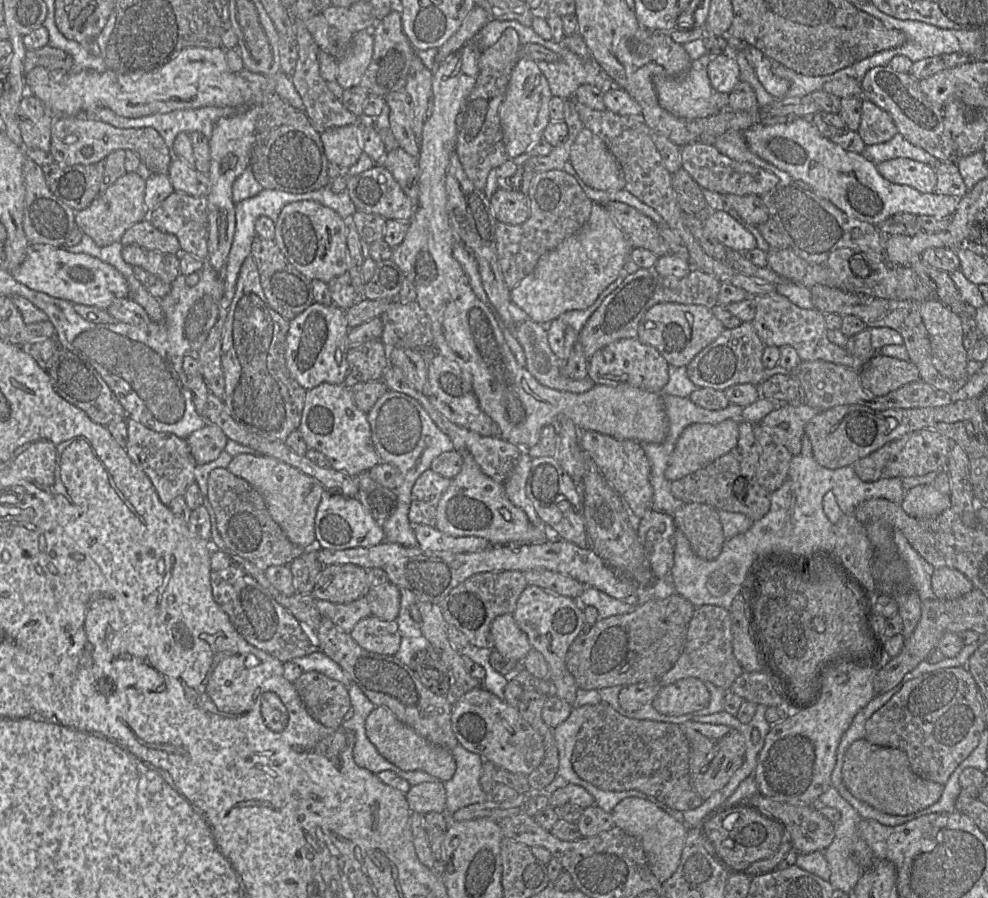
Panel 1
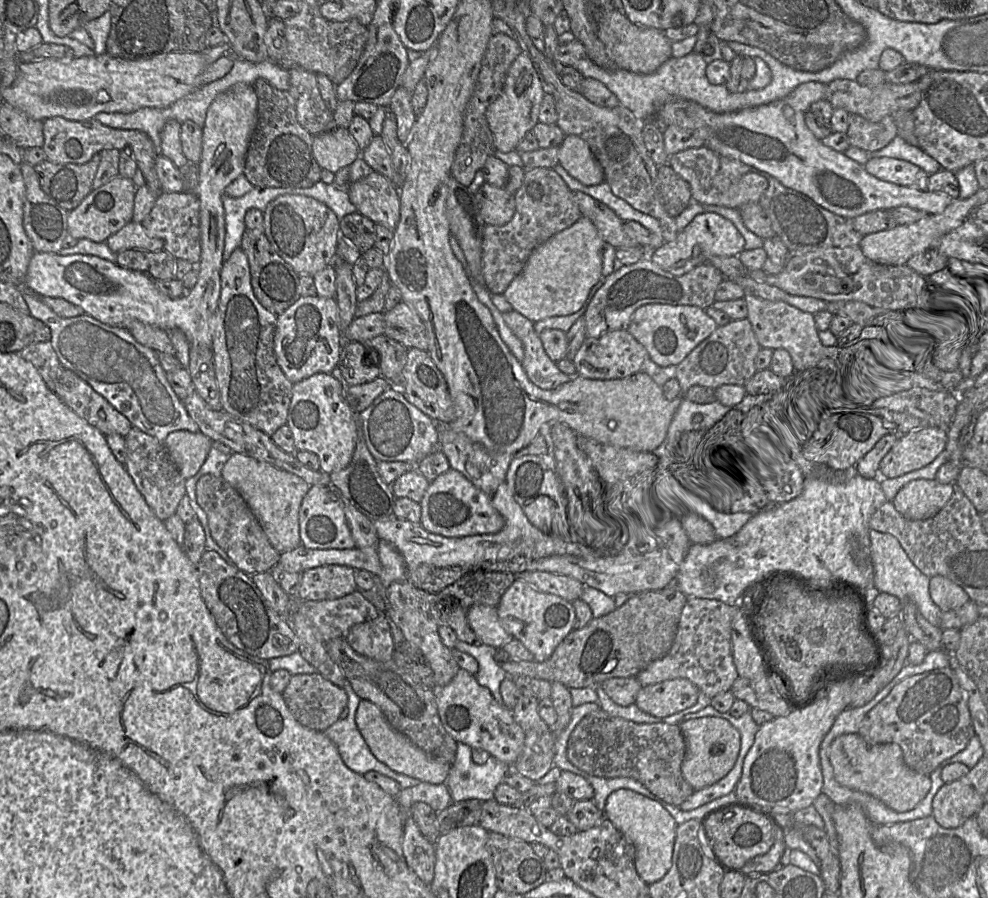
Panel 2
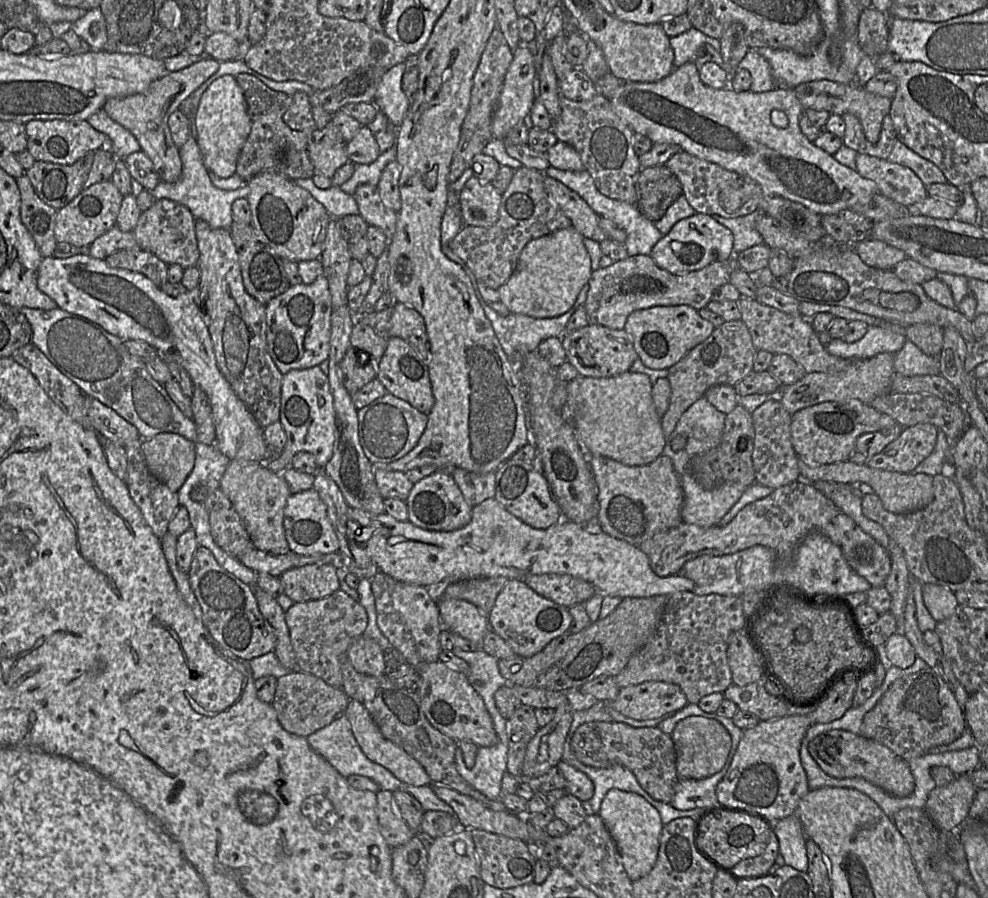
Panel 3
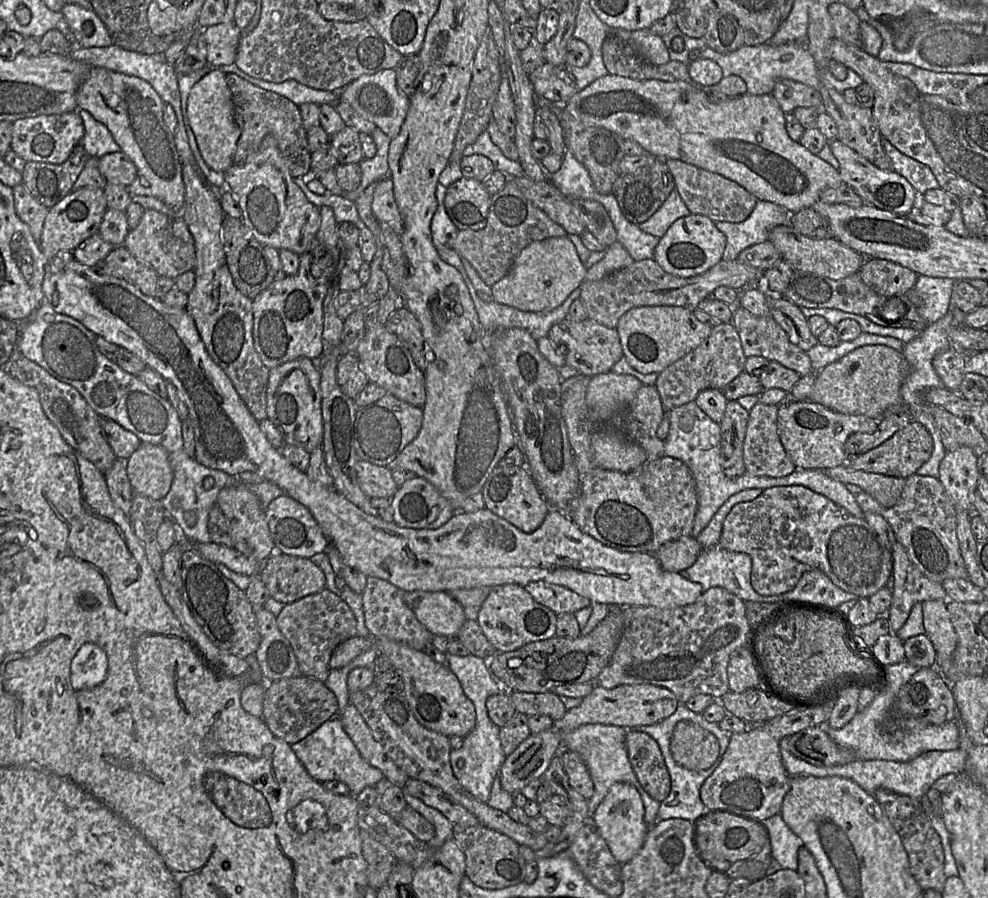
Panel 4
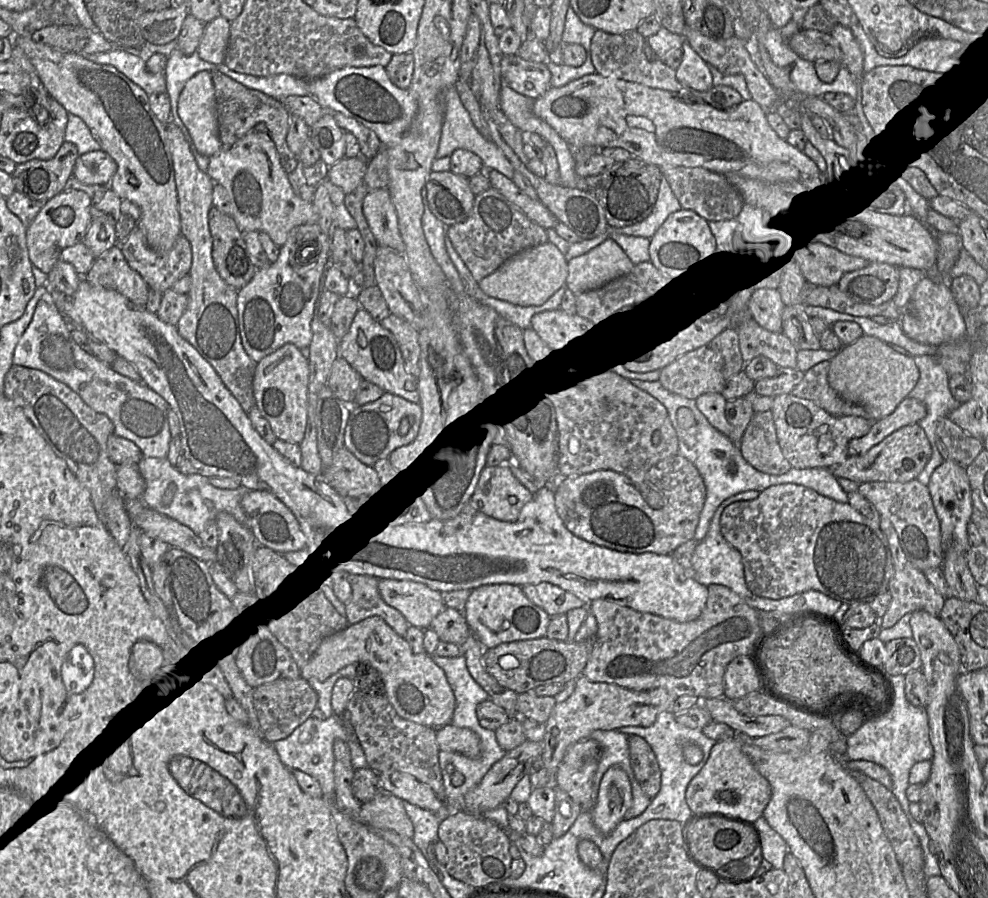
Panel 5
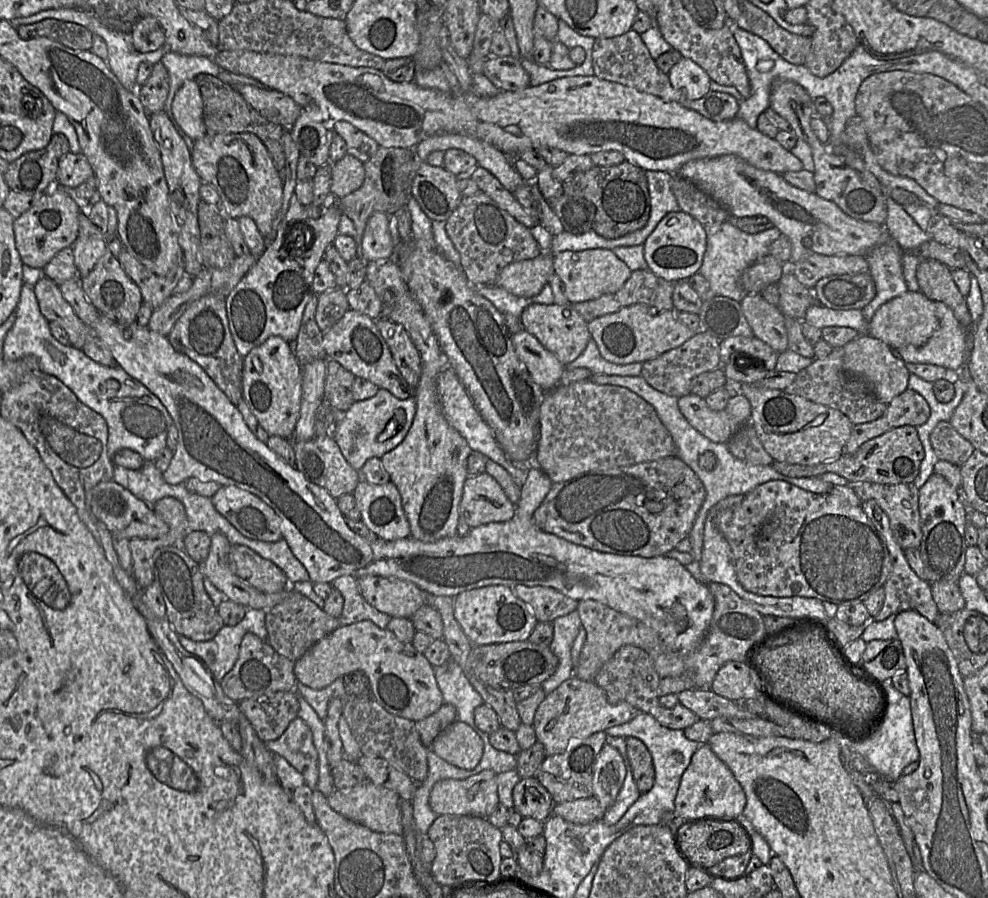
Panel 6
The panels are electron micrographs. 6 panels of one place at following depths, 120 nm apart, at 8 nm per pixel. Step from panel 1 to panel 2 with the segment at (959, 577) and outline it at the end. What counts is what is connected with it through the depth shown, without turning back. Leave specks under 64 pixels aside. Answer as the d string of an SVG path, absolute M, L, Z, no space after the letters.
M940 575L930 578L929 594L942 612L957 609L970 600L963 588Z

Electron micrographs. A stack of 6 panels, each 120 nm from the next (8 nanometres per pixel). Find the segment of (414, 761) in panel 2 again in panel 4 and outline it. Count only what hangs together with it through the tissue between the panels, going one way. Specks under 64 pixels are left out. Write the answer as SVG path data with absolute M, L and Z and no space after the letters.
M349 703L337 716L362 758L379 769L384 777L394 785L403 788L410 777L386 755L382 745L376 741L358 709Z

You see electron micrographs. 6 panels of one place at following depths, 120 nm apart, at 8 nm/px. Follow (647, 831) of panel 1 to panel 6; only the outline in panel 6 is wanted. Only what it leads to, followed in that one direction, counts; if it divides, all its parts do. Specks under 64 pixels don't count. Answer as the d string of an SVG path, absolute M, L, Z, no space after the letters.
M605 743L597 756L593 773L593 796L604 809L616 800L626 776L626 769L619 751Z

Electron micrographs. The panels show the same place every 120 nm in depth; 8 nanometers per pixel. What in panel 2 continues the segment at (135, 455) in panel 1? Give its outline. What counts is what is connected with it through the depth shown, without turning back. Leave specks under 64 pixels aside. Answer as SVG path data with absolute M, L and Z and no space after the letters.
M132 427L124 439L125 469L154 514L165 521L175 514L181 499L186 495L186 479L170 459L164 444L156 438Z

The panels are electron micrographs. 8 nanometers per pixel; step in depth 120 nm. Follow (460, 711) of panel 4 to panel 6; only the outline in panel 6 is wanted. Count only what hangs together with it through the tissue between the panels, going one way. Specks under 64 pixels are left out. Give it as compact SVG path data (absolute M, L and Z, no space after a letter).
M370 620L339 626L294 662L295 677L312 689L324 688L353 671L362 671L368 676L373 699L396 716L416 722L436 712L444 703L434 667L424 654Z

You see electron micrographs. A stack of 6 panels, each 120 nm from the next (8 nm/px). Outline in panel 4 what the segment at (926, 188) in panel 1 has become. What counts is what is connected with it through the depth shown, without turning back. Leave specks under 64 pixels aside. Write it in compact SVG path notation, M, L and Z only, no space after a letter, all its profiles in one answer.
M838 140L828 141L827 144L839 162L838 172L842 184L851 187L863 199L865 205L874 206L897 214L907 214L913 208L916 209L916 204L920 196L903 176L893 169L879 169Z

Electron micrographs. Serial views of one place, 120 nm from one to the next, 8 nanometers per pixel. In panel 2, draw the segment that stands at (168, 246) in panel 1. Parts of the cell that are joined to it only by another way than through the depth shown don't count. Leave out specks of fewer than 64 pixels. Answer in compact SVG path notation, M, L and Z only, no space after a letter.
M129 222L117 233L110 236L105 243L115 253L127 249L143 251L161 251L164 249L164 242L148 235L142 224L138 222Z

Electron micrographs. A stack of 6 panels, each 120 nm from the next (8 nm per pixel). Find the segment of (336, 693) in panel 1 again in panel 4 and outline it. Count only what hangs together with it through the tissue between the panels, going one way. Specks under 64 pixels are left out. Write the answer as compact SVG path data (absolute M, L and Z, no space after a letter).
M300 674L266 682L262 719L274 736L290 745L299 742L333 717L339 718L338 713L337 697L318 679Z

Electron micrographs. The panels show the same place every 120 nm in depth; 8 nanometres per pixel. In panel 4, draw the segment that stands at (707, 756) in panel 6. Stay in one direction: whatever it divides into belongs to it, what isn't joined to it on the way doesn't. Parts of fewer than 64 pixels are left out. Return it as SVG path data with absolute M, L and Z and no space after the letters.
M749 726L746 731L731 735L720 764L706 778L700 788L700 798L707 809L727 808L765 820L780 813L783 798L790 789L790 778L782 763L780 740L774 738L760 727Z

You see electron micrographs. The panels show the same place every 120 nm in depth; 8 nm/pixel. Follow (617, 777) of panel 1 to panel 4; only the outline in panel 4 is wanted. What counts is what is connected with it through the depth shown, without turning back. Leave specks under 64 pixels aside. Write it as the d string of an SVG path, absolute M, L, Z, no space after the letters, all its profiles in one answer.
M628 730L625 745L642 788L653 799L663 801L671 790L671 779L657 741L645 732Z

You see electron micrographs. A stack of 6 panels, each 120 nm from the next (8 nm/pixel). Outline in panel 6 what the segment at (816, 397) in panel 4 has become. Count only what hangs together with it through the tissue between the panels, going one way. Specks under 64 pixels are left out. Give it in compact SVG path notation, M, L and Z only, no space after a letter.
M860 334L843 347L843 365L846 373L853 378L862 379L872 393L888 405L891 400L908 389L911 373L904 360L884 342L868 335Z

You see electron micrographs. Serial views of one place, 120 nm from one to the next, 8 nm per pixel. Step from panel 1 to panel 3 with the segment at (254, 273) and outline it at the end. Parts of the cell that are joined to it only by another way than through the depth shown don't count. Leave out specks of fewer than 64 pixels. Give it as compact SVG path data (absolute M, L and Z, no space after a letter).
M197 219L195 231L200 252L198 260L199 289L217 366L237 397L246 405L257 423L264 429L279 421L283 378L283 374L279 371L267 349L266 306L251 296L244 287L239 257L230 229L213 228L206 221Z

